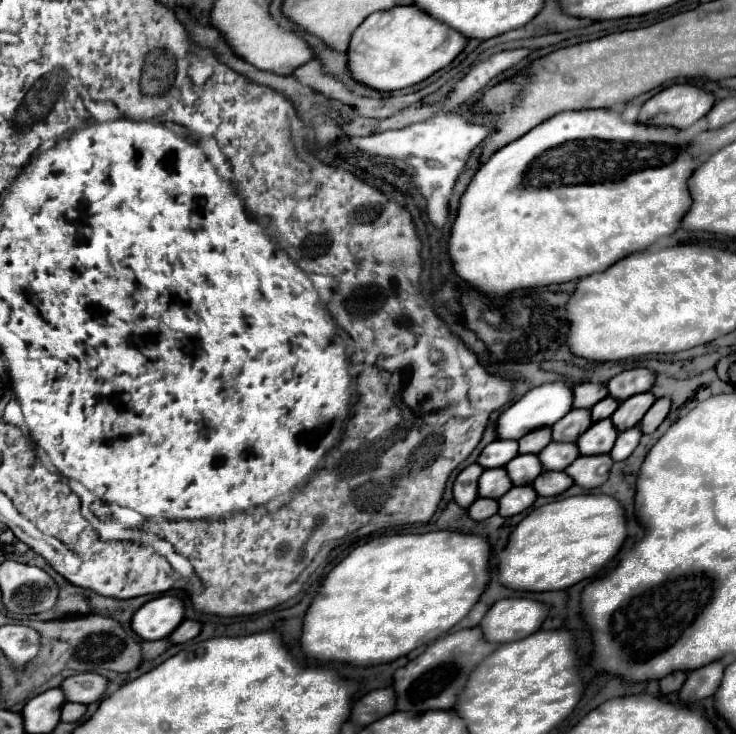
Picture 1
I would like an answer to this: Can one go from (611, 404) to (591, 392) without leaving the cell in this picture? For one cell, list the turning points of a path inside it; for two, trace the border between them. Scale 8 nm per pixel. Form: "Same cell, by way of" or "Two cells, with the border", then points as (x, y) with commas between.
Two cells, with the border (591, 410), (591, 407), (593, 407), (593, 405), (596, 405), (599, 401), (601, 401), (601, 399), (605, 399), (605, 397), (609, 396)

